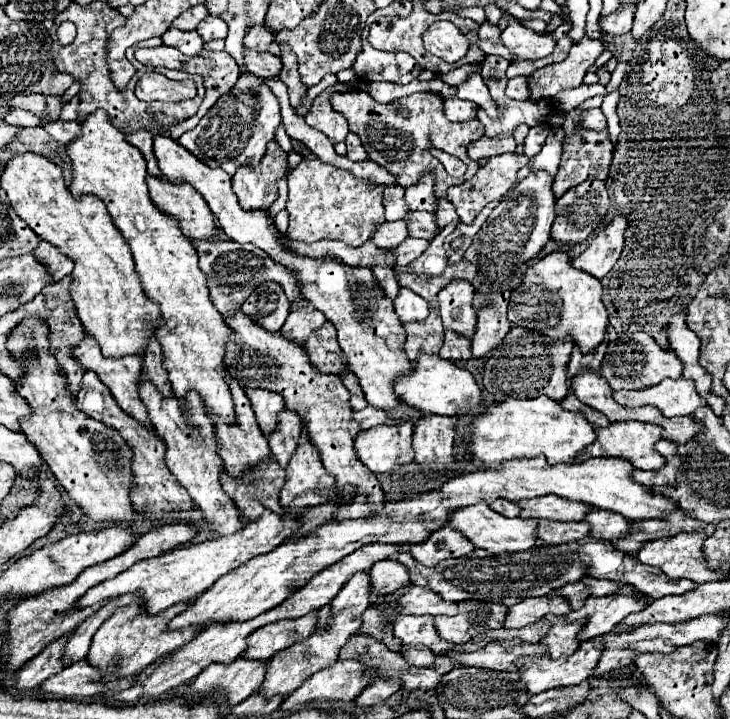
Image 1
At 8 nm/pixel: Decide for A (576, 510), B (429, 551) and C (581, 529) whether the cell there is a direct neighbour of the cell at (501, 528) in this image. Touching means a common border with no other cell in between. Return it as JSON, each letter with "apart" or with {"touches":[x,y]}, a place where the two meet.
{"A":{"touches":[528,519]},"B":{"touches":[462,534]},"C":{"touches":[536,529]}}

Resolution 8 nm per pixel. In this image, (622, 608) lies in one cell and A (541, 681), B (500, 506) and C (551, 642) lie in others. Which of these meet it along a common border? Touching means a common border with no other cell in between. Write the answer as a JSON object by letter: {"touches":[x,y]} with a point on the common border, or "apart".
{"A":{"touches":[591,638]},"B":"apart","C":{"touches":[580,629]}}

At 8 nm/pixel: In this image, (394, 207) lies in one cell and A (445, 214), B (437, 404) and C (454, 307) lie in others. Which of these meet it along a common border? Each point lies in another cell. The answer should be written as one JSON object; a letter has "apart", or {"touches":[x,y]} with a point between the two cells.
{"A":"apart","B":"apart","C":"apart"}

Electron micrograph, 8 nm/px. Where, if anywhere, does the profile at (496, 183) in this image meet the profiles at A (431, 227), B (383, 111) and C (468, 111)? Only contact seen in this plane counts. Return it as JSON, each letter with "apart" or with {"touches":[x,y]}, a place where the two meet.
{"A":"apart","B":{"touches":[464,181]},"C":"apart"}

